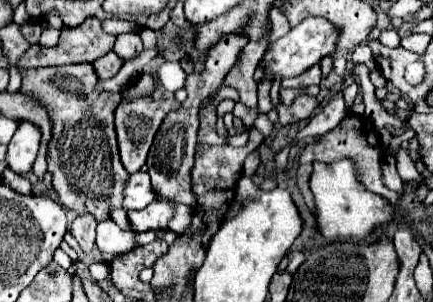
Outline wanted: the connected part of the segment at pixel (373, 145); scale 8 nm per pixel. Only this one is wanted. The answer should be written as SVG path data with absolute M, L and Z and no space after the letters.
M347 115L333 131L325 133L321 137L321 141L317 145L307 145L305 151L299 155L299 167L297 167L297 187L309 207L309 211L313 215L317 215L317 209L315 209L315 203L313 203L313 195L309 191L309 175L311 175L311 165L313 163L335 163L339 159L351 159L357 167L357 179L359 183L371 191L371 193L377 193L381 195L383 199L387 199L391 205L395 205L399 199L401 199L401 193L393 193L389 191L383 181L381 181L381 163L383 163L383 149L381 149L381 143L379 143L379 137L375 133L375 127L371 121L367 121L365 117L355 117L355 115Z

